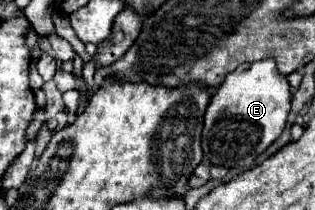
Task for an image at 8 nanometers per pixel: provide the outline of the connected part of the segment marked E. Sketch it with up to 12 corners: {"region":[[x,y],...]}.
{"region":[[274,60],[212,92],[204,162],[250,168],[282,134],[290,84]]}

